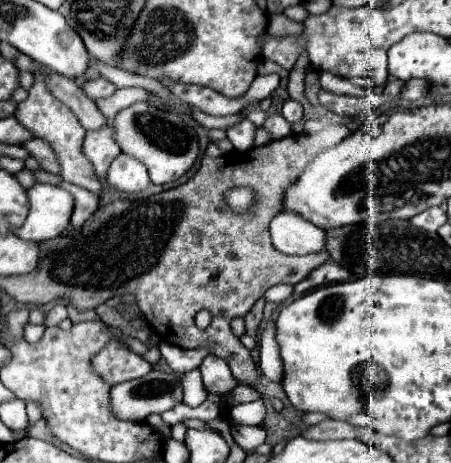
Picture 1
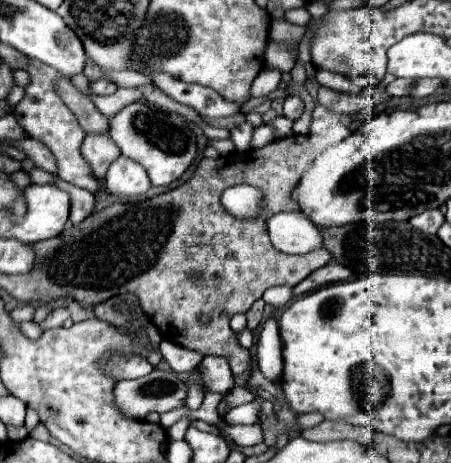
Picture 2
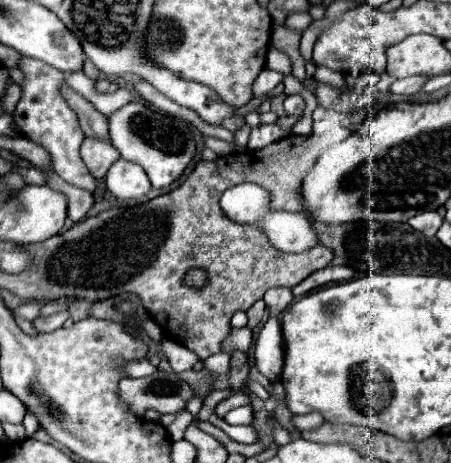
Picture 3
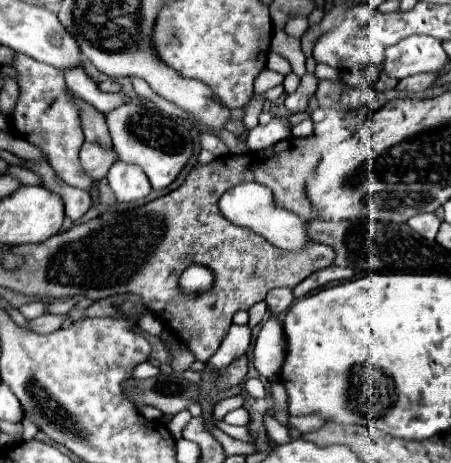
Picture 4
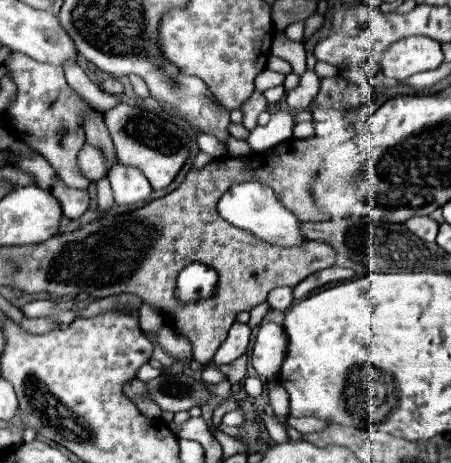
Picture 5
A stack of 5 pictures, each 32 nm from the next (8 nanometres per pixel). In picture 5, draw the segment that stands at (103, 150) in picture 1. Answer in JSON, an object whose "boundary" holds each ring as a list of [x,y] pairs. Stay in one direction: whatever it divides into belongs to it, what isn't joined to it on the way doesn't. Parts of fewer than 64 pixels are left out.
{"boundary":[[[92,144],[82,146],[82,150],[78,154],[78,164],[80,164],[82,174],[92,182],[96,182],[96,180],[100,180],[100,178],[104,178],[108,174],[106,154],[100,148],[92,146]]]}

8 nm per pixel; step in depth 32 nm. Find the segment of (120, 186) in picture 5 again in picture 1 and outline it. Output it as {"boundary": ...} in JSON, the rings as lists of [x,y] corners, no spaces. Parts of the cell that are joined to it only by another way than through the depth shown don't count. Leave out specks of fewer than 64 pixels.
{"boundary":[[[118,154],[108,168],[108,184],[122,192],[140,192],[150,184],[148,172],[140,160],[130,154]]]}

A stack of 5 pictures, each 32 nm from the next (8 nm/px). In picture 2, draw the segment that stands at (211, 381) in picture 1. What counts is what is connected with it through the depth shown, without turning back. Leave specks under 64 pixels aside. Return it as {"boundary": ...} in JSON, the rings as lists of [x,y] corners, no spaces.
{"boundary":[[[206,356],[206,360],[200,364],[200,372],[204,375],[208,391],[225,393],[234,388],[230,366],[222,356]]]}

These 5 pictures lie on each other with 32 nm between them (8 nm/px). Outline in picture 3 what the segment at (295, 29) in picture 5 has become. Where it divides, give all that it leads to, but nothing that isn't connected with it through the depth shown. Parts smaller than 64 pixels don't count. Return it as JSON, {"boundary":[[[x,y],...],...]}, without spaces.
{"boundary":[[[290,12],[286,18],[286,26],[296,28],[296,30],[306,30],[310,26],[312,18],[308,12]]]}

